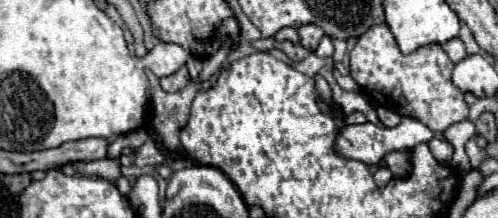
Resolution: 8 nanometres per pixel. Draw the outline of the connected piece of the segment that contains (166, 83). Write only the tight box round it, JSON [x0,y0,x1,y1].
[161,66,191,92]

